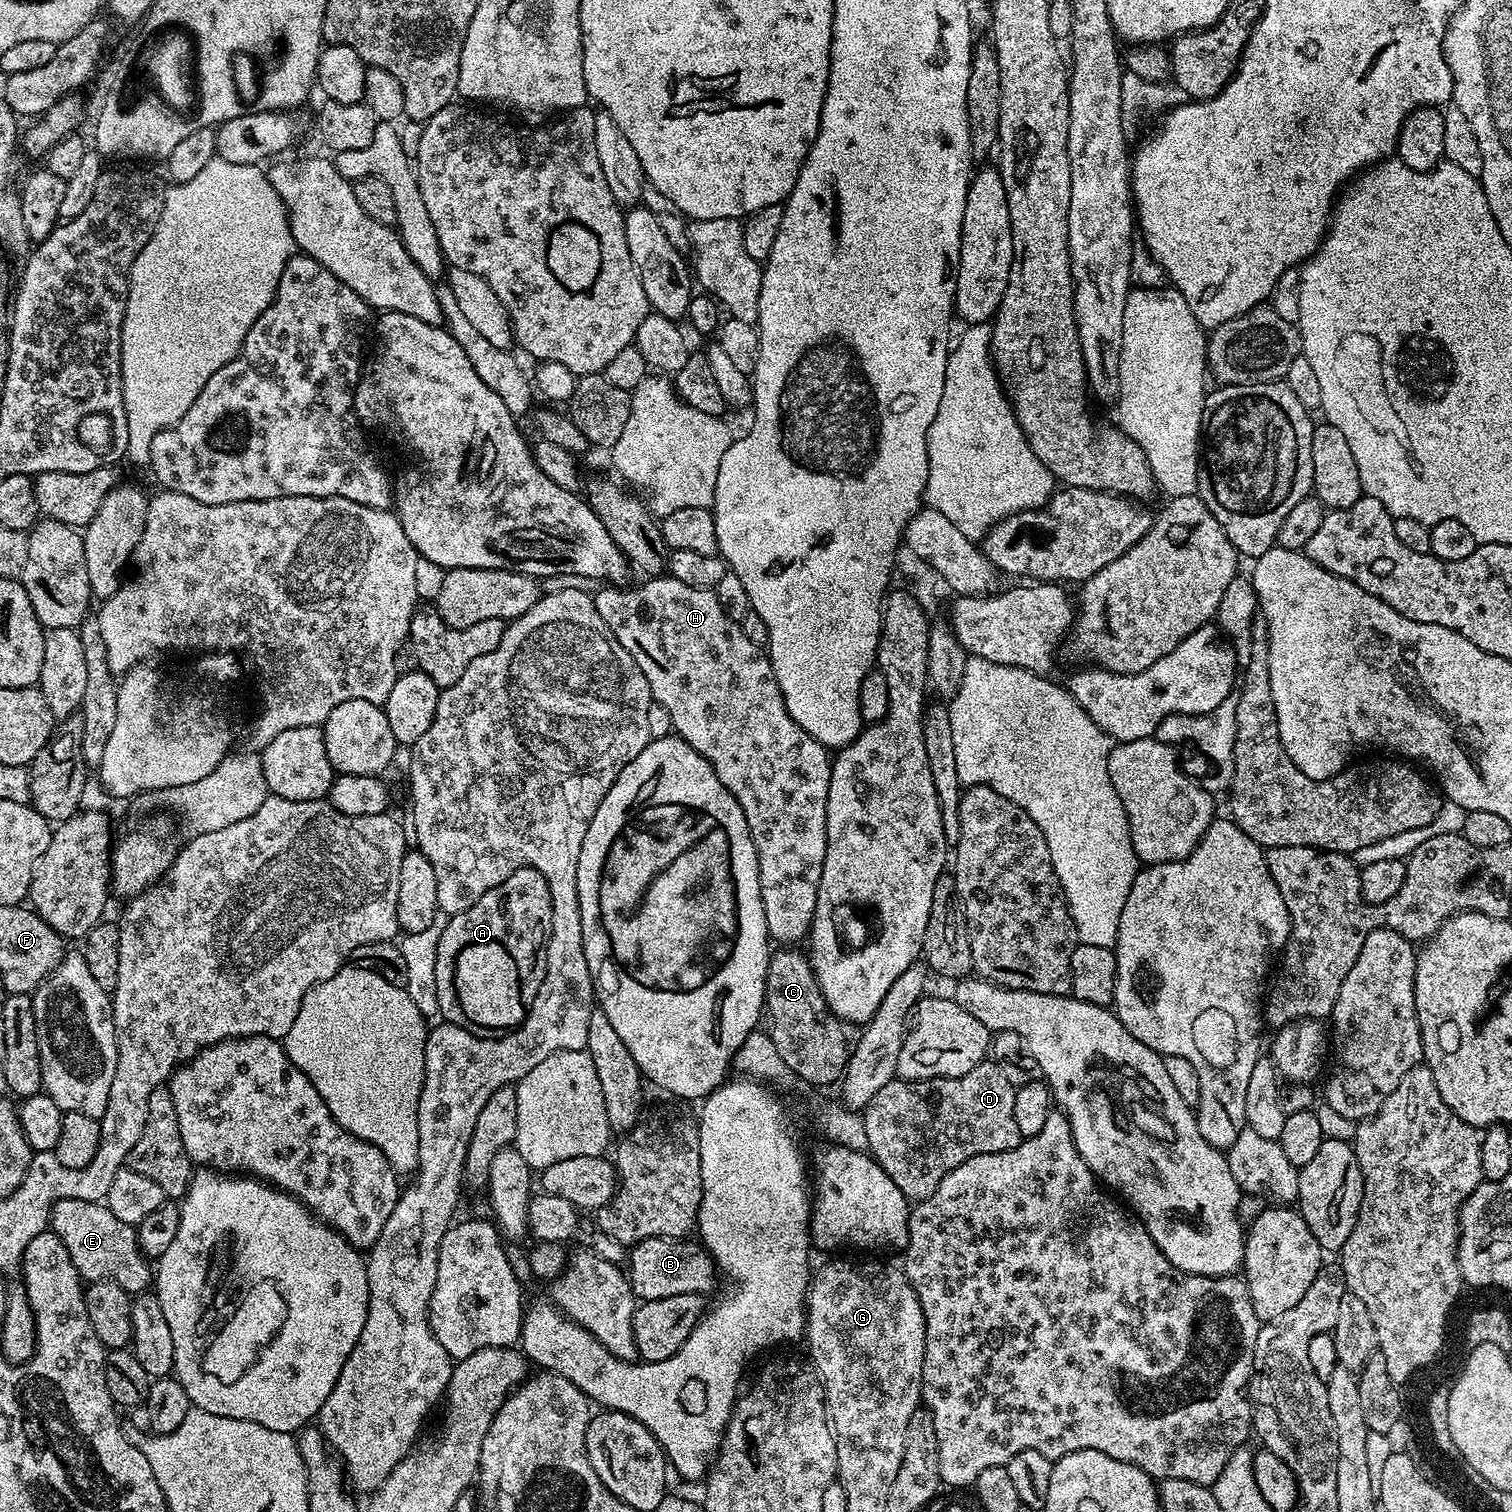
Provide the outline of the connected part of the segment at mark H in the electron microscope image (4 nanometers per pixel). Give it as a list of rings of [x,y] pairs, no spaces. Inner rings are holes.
[[[667,574],[648,578],[640,583],[644,584],[638,585],[637,588],[632,588],[633,586],[601,587],[604,589],[598,594],[595,593],[594,596],[598,614],[602,614],[602,622],[606,622],[610,626],[614,638],[618,638],[618,642],[622,642],[622,646],[628,651],[630,658],[634,658],[634,662],[638,662],[642,674],[646,674],[646,682],[652,687],[652,699],[655,703],[666,706],[666,714],[670,714],[670,722],[675,735],[682,737],[690,746],[694,746],[694,750],[698,750],[698,754],[702,754],[702,758],[706,758],[706,762],[710,762],[714,774],[718,774],[718,782],[722,782],[722,786],[726,786],[726,790],[730,790],[730,794],[734,794],[738,806],[742,806],[742,814],[746,814],[746,822],[750,826],[750,834],[756,847],[760,893],[769,937],[775,943],[777,940],[777,945],[780,946],[799,945],[799,940],[801,943],[807,937],[812,926],[814,906],[818,898],[818,886],[822,878],[822,862],[826,858],[826,798],[832,769],[829,749],[825,748],[823,744],[819,744],[810,734],[806,734],[806,730],[802,730],[802,726],[798,726],[798,722],[794,722],[794,718],[790,718],[784,705],[782,690],[778,690],[778,682],[774,678],[772,663],[768,661],[767,651],[761,645],[750,642],[750,638],[746,638],[739,623],[731,620],[726,614],[726,610],[722,610],[715,591],[694,590],[694,586],[686,586],[683,582],[678,582]]]

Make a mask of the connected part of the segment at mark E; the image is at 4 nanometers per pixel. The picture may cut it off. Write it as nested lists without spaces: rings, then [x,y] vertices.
[[[66,1198],[52,1207],[50,1230],[66,1246],[70,1262],[85,1281],[113,1280],[122,1290],[130,1294],[144,1294],[154,1280],[149,1257],[140,1249],[136,1228],[114,1218],[114,1214],[103,1203],[94,1200]]]

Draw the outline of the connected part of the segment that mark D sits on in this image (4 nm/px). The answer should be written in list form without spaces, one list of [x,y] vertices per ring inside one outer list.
[[[985,1060],[978,1066],[968,1071],[964,1076],[954,1077],[936,1077],[934,1079],[922,1080],[922,1081],[906,1081],[902,1079],[894,1079],[890,1083],[886,1083],[882,1086],[882,1089],[878,1090],[874,1098],[863,1109],[862,1115],[864,1118],[864,1125],[866,1126],[866,1138],[867,1149],[872,1158],[879,1162],[879,1165],[886,1170],[886,1174],[890,1175],[894,1184],[898,1187],[898,1190],[902,1191],[904,1197],[910,1202],[919,1203],[925,1200],[930,1195],[934,1194],[938,1188],[938,1183],[950,1172],[950,1170],[956,1169],[962,1164],[962,1162],[968,1161],[972,1157],[976,1157],[978,1154],[986,1153],[998,1153],[1005,1152],[1006,1150],[1016,1149],[1021,1143],[1024,1137],[1021,1131],[1018,1130],[1018,1125],[1015,1123],[1014,1117],[1014,1094],[1016,1089],[1013,1084],[1006,1079],[1006,1074],[1002,1073],[1002,1070],[998,1069],[996,1063],[991,1060]]]

